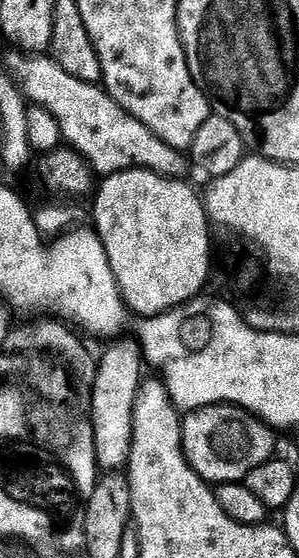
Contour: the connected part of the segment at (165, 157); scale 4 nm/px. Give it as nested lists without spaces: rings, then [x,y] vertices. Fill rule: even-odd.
[[[53,59],[39,60],[42,61],[32,65],[26,72],[25,97],[31,105],[48,110],[48,114],[52,114],[52,118],[60,122],[63,141],[77,152],[95,173],[102,172],[103,177],[108,177],[113,172],[143,168],[171,178],[187,175],[187,157],[179,149],[165,144],[136,117],[125,112],[99,85],[85,84],[72,78],[72,74],[64,71]]]

